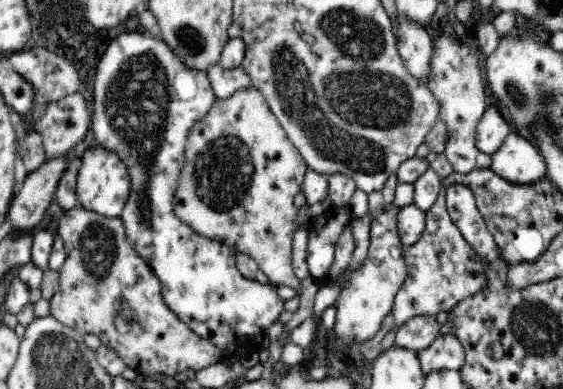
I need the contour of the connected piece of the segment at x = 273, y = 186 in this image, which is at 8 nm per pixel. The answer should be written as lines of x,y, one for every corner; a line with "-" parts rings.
252,86
236,90
231,97
216,99
213,107
210,107
209,113
206,113
203,119
198,120
191,127
185,148
184,163
182,163
180,175
178,175
178,187
176,187
176,193
174,193
173,211
177,220
182,221
186,226
190,226
194,232
210,240
222,241
222,243
234,249
236,253
240,252
252,257
256,262
257,268
262,270
267,277
268,283
273,287
287,285
288,287
295,287
295,290
298,292
300,279
293,272
291,260
293,233
299,227
298,214
300,210
294,205
294,197
298,195
298,191
302,187
305,173
308,171
307,168
308,165
305,163
305,159
296,150
294,144
290,142
285,130
279,124
274,113
269,109
262,91

